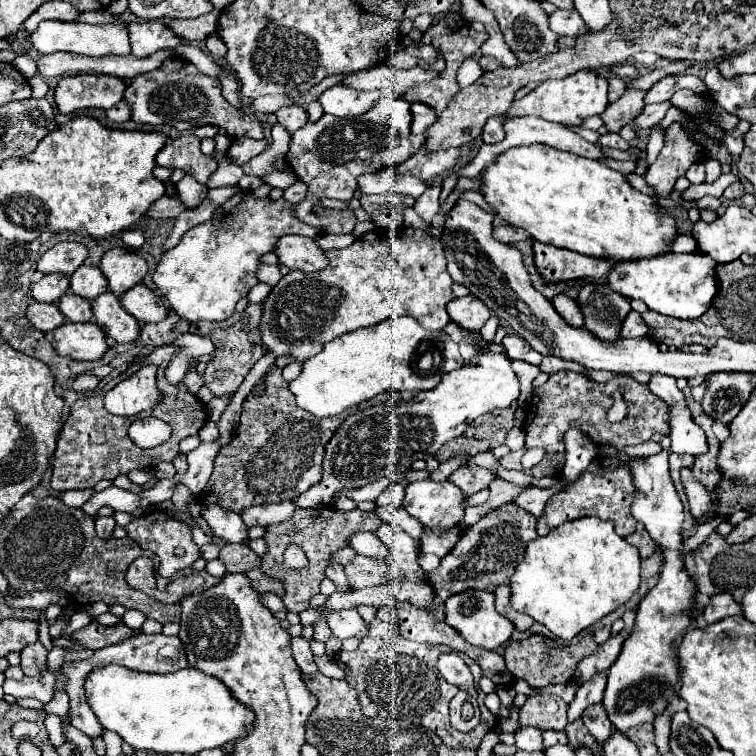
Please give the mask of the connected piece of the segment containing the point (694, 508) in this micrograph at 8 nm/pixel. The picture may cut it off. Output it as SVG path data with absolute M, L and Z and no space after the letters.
M683 469L681 477L683 477L685 493L687 493L687 499L689 499L689 505L691 505L691 515L697 521L707 519L713 513L713 507L715 507L713 497L709 495L709 491L699 481L693 479L693 475L691 475L689 469Z

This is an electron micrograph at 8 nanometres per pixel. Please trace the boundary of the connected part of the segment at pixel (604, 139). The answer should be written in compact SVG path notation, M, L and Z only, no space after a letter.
M605 133L605 135L601 135L599 145L613 147L613 149L621 149L621 151L631 151L631 145L619 133Z

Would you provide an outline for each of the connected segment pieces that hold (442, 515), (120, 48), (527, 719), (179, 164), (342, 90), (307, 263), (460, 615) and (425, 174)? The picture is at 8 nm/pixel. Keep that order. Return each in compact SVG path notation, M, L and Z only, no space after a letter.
M415 481L405 487L403 507L425 527L443 531L463 517L463 493L449 481Z
M43 21L39 23L39 29L33 33L33 47L45 55L55 51L69 51L85 57L125 57L131 53L129 45L129 31L125 23L101 23L101 25L89 25L89 23L63 23L63 21Z
M553 695L527 697L519 711L519 723L525 727L563 731L567 725L567 703Z
M185 134L175 139L169 139L165 147L155 157L157 165L183 169L191 173L199 183L207 183L209 175L217 169L217 161L209 155L203 155L199 149L199 137L194 134Z
M345 83L333 85L331 89L323 91L319 95L319 103L325 109L325 113L337 115L337 117L347 117L347 115L361 115L371 105L375 99L379 99L379 91L357 91Z
M285 235L279 239L275 253L279 255L279 261L287 265L289 269L297 271L319 271L327 267L329 259L325 257L325 251L309 237L303 235Z
M463 591L459 595L453 595L451 599L445 601L445 615L447 615L447 623L451 627L455 627L467 643L475 645L475 647L483 647L483 649L497 649L499 645L507 643L511 633L515 631L513 623L507 621L507 617L503 617L497 609L495 609L495 595L487 593L487 591Z
M419 147L407 163L401 163L395 167L399 175L415 175L423 183L431 183L433 179L441 177L443 173L449 173L461 157L461 147L451 147L451 149L439 149L431 151L427 147Z

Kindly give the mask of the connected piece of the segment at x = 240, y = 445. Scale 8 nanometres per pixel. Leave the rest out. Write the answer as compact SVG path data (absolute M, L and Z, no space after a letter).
M273 365L265 373L265 389L263 393L251 393L243 401L241 423L237 427L237 435L227 447L219 449L215 459L215 469L201 493L203 503L217 501L221 507L239 513L243 507L261 505L261 503L279 503L287 499L295 499L305 493L309 487L317 485L323 477L321 461L325 457L325 445L335 435L339 427L339 417L315 417L295 405L295 397L289 391L289 383L281 377L281 369Z

